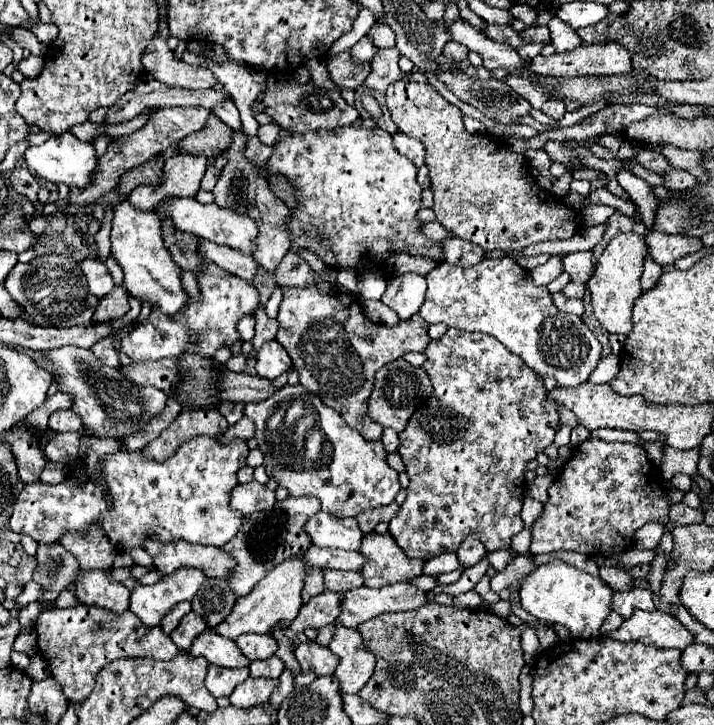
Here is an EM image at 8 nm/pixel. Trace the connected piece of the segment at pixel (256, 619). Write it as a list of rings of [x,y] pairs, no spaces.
[[[294,556],[280,566],[276,566],[270,574],[266,574],[246,598],[238,598],[234,610],[212,630],[218,632],[220,636],[226,636],[230,640],[236,640],[240,634],[246,632],[256,632],[256,634],[268,634],[274,632],[276,628],[288,626],[296,616],[302,606],[302,586],[304,586],[304,576],[308,572],[308,564],[304,562],[304,556]]]

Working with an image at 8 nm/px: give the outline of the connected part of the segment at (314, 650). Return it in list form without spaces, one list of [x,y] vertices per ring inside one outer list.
[[[316,642],[298,644],[294,648],[294,654],[302,666],[302,672],[312,670],[316,676],[330,676],[338,666],[338,656]]]

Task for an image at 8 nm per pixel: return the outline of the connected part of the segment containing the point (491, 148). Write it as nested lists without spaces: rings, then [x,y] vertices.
[[[398,80],[390,84],[386,90],[386,106],[398,130],[424,144],[426,150],[424,162],[430,168],[436,220],[454,236],[474,242],[482,246],[486,252],[492,250],[522,252],[524,248],[538,242],[568,240],[576,234],[576,228],[580,228],[582,218],[580,210],[576,212],[568,208],[564,202],[556,204],[550,192],[542,190],[534,182],[534,178],[530,176],[530,166],[522,154],[508,150],[502,140],[492,140],[488,134],[466,132],[462,124],[462,112],[454,104],[446,102],[430,84]]]

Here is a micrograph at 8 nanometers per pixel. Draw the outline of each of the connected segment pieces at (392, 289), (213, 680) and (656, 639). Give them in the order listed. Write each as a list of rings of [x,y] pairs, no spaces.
[[[400,274],[388,280],[388,288],[382,296],[382,302],[390,306],[398,318],[406,320],[414,316],[426,294],[426,278],[420,274]]]
[[[214,664],[208,666],[208,674],[204,686],[212,696],[230,696],[238,684],[242,684],[250,676],[248,668],[218,668]]]
[[[636,610],[622,626],[606,634],[618,642],[642,642],[656,648],[680,648],[684,650],[694,642],[694,636],[670,614],[660,610],[642,612]]]

